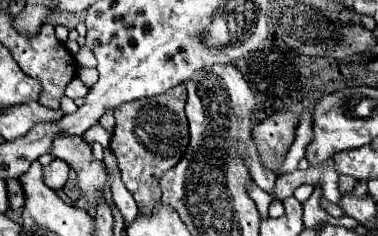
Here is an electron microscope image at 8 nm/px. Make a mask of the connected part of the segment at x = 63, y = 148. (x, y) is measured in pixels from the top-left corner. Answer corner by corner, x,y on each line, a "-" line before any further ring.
56,137
52,141
52,155
66,161
72,171
76,171
76,187
88,199
92,207
98,207
104,201
106,187
106,167
102,161
96,161
92,147
78,137

